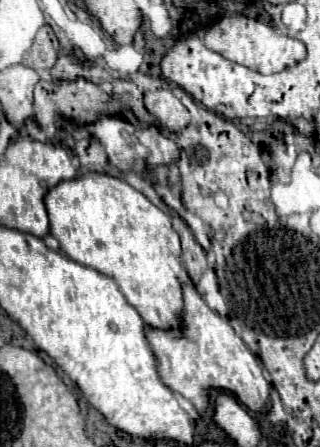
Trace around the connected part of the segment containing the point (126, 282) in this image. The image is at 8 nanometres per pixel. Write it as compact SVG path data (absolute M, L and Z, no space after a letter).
M82 172L74 180L62 180L44 196L46 212L50 218L50 234L58 240L60 252L70 260L90 266L110 278L122 288L126 300L138 310L142 320L158 330L182 328L184 296L182 296L182 246L180 236L172 226L166 212L156 208L142 192L132 188L128 182L100 172Z

